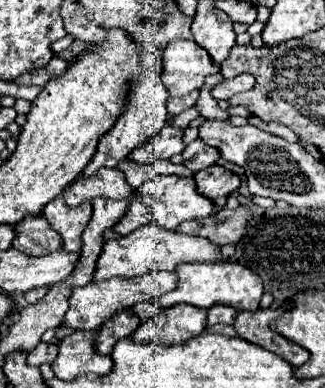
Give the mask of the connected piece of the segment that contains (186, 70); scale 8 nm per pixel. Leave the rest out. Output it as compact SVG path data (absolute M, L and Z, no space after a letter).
M175 39L165 49L165 71L163 85L169 95L187 95L195 89L201 89L207 75L217 73L207 51L195 41Z

